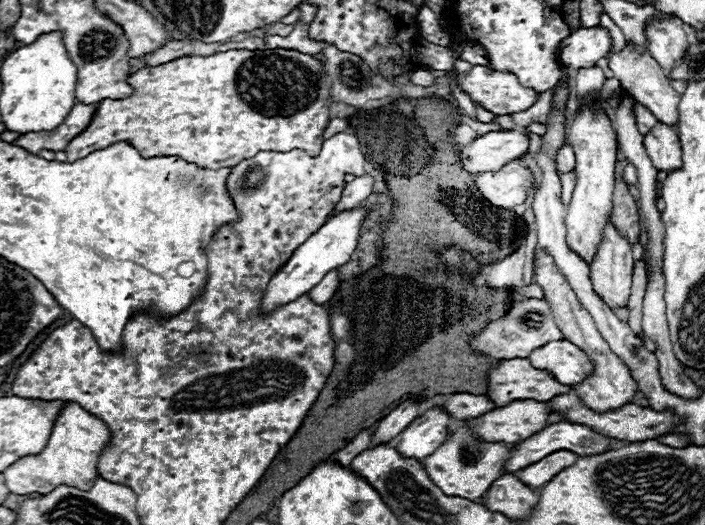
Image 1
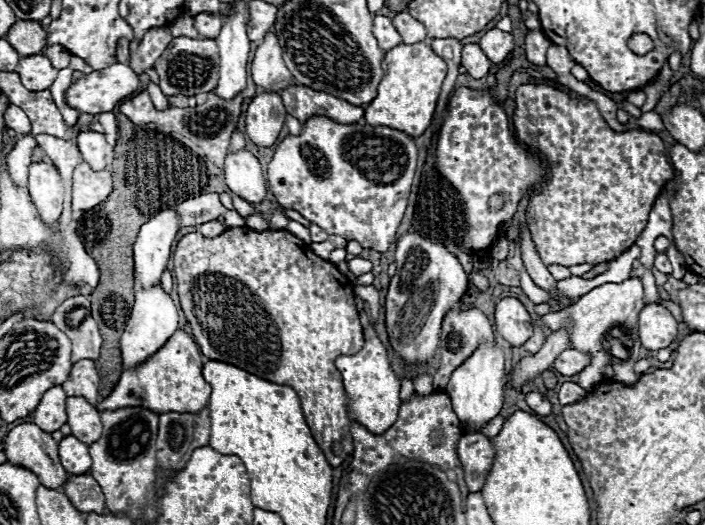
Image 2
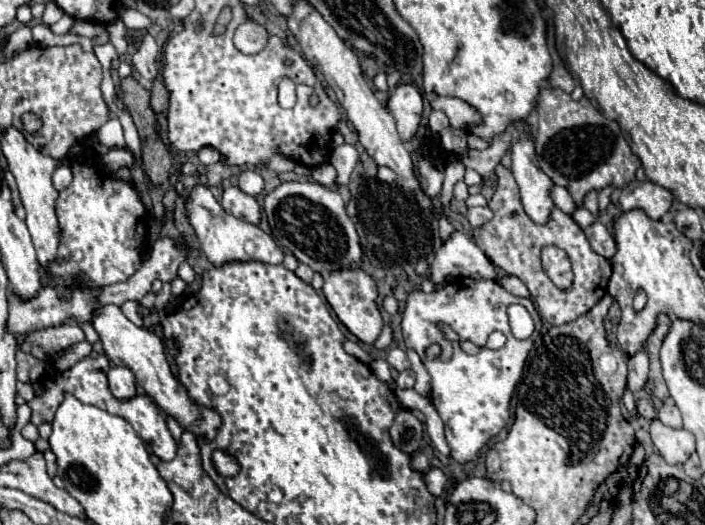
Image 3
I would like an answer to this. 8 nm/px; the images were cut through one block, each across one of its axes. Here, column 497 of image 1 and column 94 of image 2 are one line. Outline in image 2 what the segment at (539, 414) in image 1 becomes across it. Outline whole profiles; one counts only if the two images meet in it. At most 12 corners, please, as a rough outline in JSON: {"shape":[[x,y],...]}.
{"shape":[[82,396],[66,398],[72,436],[92,444],[102,434],[100,412]]}

